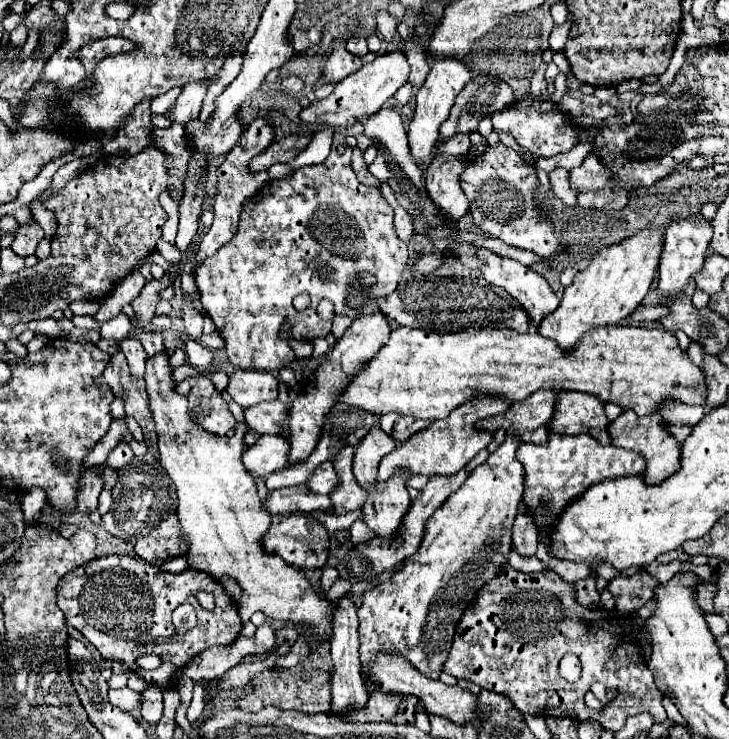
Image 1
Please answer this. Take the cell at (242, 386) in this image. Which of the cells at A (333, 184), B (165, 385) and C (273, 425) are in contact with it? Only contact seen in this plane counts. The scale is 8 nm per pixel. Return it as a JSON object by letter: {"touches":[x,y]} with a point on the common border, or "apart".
{"A":{"touches":[256,369]},"B":"apart","C":{"touches":[261,403]}}

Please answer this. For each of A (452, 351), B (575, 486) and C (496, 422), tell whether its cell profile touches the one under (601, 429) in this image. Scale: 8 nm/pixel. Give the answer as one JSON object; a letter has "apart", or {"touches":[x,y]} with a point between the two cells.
{"A":{"touches":[588,393]},"B":{"touches":[584,433]},"C":{"touches":[555,411]}}

